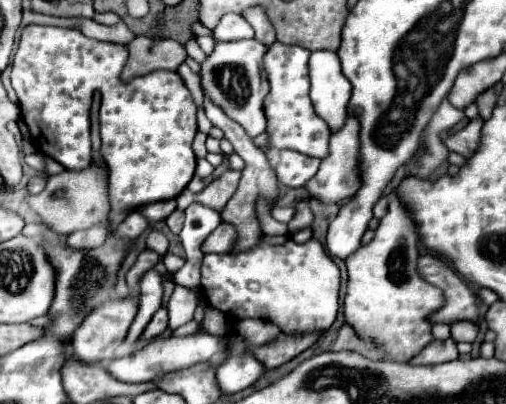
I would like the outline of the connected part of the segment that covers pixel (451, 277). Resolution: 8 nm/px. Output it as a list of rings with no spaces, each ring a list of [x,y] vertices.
[[[425,254],[417,260],[417,272],[425,282],[437,286],[445,294],[445,306],[429,314],[429,322],[451,324],[455,320],[477,322],[477,298],[471,288],[437,256]]]

